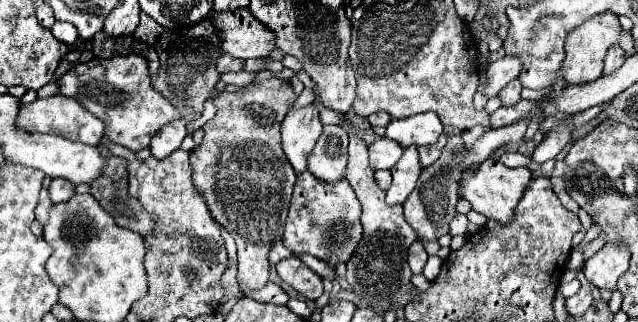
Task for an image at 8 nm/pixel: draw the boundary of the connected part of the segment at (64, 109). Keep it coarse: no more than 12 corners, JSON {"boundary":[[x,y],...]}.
{"boundary":[[64,94],[22,104],[16,126],[100,144],[104,122]]}

